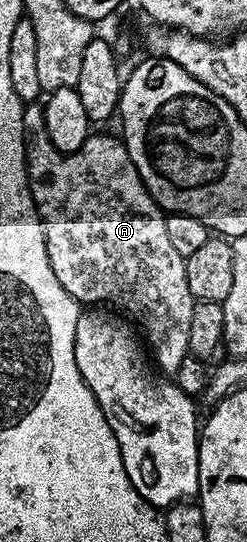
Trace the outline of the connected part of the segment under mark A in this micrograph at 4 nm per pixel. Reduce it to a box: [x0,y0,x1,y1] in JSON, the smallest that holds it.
[24,102,194,374]

